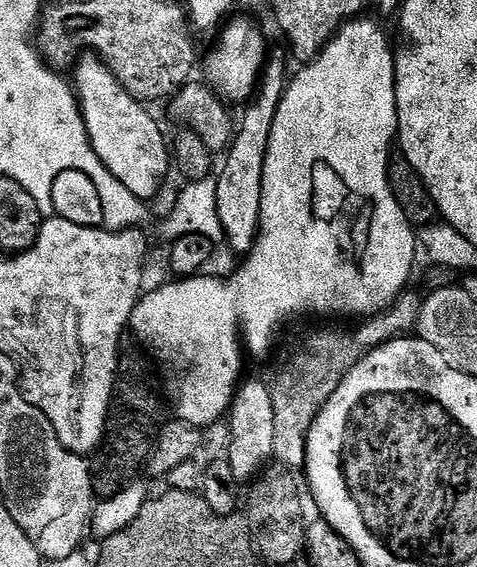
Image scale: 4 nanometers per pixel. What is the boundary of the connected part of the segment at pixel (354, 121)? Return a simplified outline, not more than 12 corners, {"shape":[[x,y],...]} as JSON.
{"shape":[[350,19],[285,90],[230,279],[131,331],[206,429],[304,315],[388,311],[419,235],[391,193],[394,44]]}

